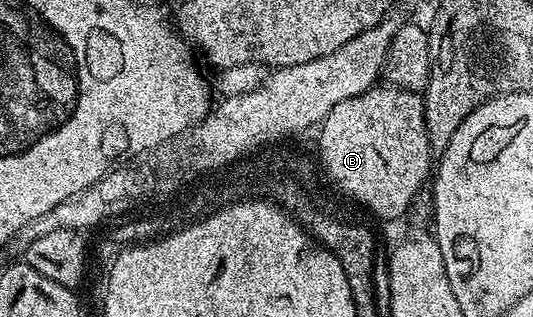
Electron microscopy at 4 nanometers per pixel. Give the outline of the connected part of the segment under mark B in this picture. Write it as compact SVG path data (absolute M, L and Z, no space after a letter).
M388 83L368 89L363 95L335 103L321 122L319 132L319 165L323 173L325 168L326 175L351 200L366 205L375 216L385 221L403 216L430 178L435 151L429 146L421 93L398 89Z

